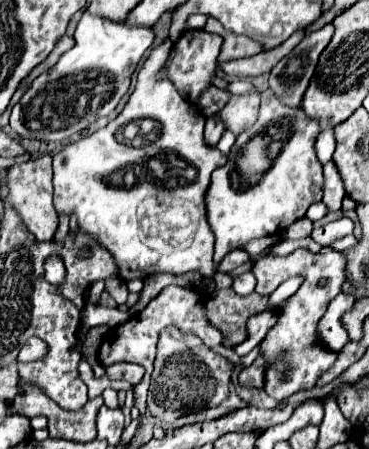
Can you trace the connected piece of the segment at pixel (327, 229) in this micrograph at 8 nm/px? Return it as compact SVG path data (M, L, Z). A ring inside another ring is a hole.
M341 217L341 219L337 219L337 221L333 221L333 223L315 227L315 229L311 231L311 237L313 237L319 245L327 247L331 241L335 241L335 239L347 235L347 233L353 233L353 221L347 219L347 217Z

